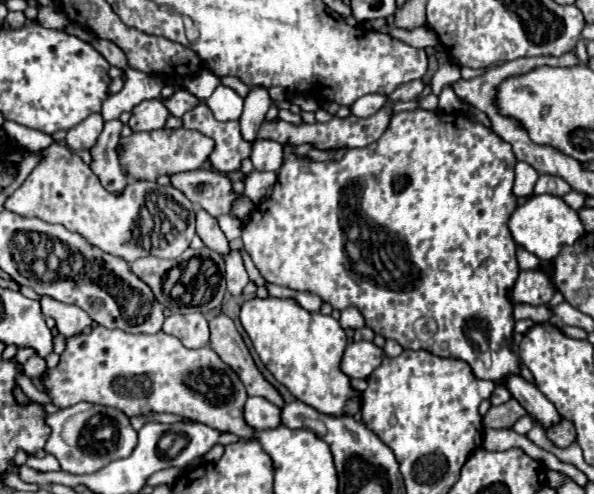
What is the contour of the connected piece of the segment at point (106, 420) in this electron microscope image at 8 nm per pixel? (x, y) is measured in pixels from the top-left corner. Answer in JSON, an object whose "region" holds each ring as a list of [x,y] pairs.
{"region":[[[78,403],[76,411],[86,413],[86,423],[84,423],[82,431],[78,433],[78,443],[76,445],[70,445],[62,435],[64,433],[64,423],[70,417],[74,417],[72,409],[70,411],[62,409],[62,411],[48,417],[48,425],[52,425],[52,433],[50,433],[48,445],[44,445],[44,449],[58,459],[62,471],[68,471],[68,473],[74,473],[74,475],[96,473],[96,471],[104,469],[106,465],[110,465],[112,461],[132,455],[132,451],[136,447],[136,441],[138,441],[138,433],[132,429],[130,419],[124,413],[120,413],[118,409],[112,409],[112,407],[94,405],[94,403]]]}

